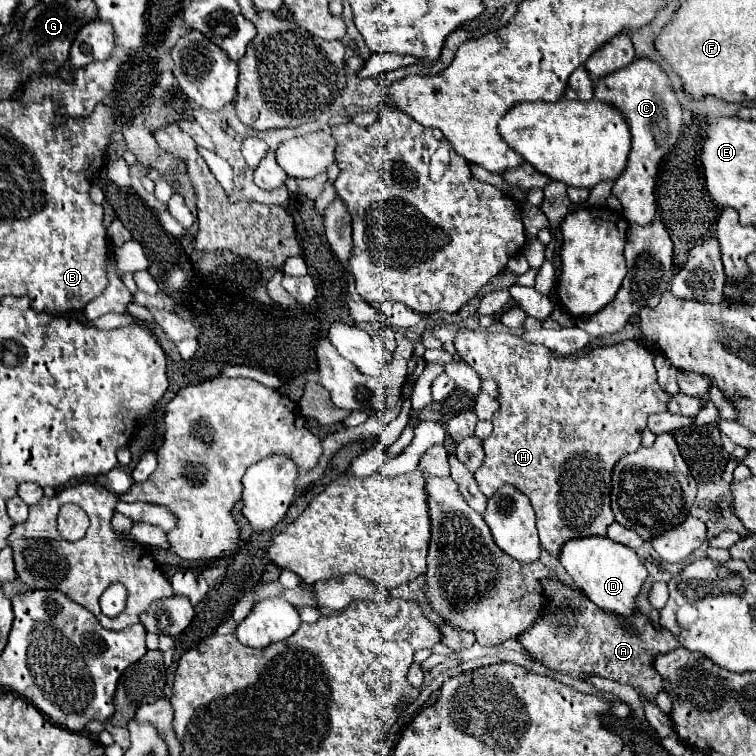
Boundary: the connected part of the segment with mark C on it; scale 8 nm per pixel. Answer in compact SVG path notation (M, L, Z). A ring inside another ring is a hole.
M636 58L628 68L612 72L594 84L594 98L600 102L614 104L626 114L632 132L632 150L628 156L628 166L622 176L616 178L612 186L612 196L616 196L624 208L624 216L636 224L648 224L656 214L654 184L660 160L678 142L682 130L682 106L676 92L668 80L668 74L650 58Z

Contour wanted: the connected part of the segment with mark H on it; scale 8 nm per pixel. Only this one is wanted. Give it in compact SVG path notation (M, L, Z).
M458 328L456 336L454 336L454 346L458 350L458 354L468 360L468 364L482 376L488 380L494 380L498 384L498 404L500 410L492 416L492 424L494 430L492 434L482 442L486 458L482 462L482 466L474 472L474 478L482 490L484 496L492 496L502 484L514 484L520 492L524 492L530 502L532 508L536 512L536 528L540 534L540 544L552 554L558 556L560 554L560 546L570 540L570 538L580 538L580 536L604 536L606 528L614 522L614 514L610 510L610 488L612 488L612 468L618 464L618 460L630 452L636 452L642 446L642 430L646 430L648 424L648 416L658 414L658 412L666 412L668 410L668 402L672 398L672 394L668 394L656 380L656 370L654 370L654 354L640 342L636 340L624 340L620 344L614 346L606 346L606 348L594 348L582 356L568 356L568 358L558 358L556 354L552 354L548 348L540 346L540 344L530 344L526 340L522 340L520 336L504 330L504 332L488 332L488 330L472 330L472 328Z

